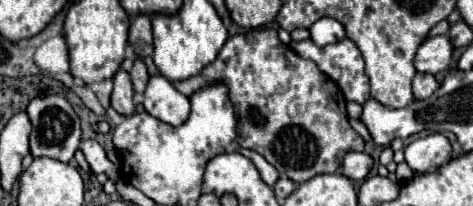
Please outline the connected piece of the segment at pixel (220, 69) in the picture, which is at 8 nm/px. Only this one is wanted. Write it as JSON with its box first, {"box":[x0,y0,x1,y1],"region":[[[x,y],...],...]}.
{"box":[172,29,364,183],"region":[[[252,29],[242,35],[230,37],[216,61],[206,65],[198,75],[184,81],[174,81],[172,85],[186,97],[190,97],[200,87],[224,81],[230,89],[230,99],[238,121],[238,141],[246,149],[258,151],[270,165],[276,167],[280,177],[288,177],[294,183],[304,183],[322,173],[336,173],[342,167],[342,159],[350,151],[364,151],[364,139],[352,129],[346,115],[346,99],[338,85],[320,69],[314,61],[308,61],[294,53],[288,45],[280,43],[276,29]]]}

